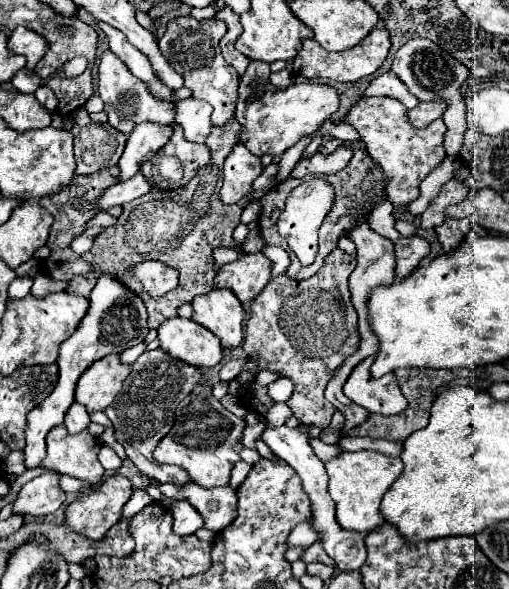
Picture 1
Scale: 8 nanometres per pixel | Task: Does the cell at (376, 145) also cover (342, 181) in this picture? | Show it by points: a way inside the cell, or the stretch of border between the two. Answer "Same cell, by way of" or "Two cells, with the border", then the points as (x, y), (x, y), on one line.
Two cells, with the border (360, 140), (365, 144), (369, 157), (372, 157), (372, 160), (375, 160), (375, 163), (380, 164), (381, 171), (385, 173), (385, 177)

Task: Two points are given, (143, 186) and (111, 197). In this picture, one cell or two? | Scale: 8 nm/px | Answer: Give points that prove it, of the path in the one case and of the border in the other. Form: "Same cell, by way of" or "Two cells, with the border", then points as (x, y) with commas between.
Same cell, by way of (127, 193)

